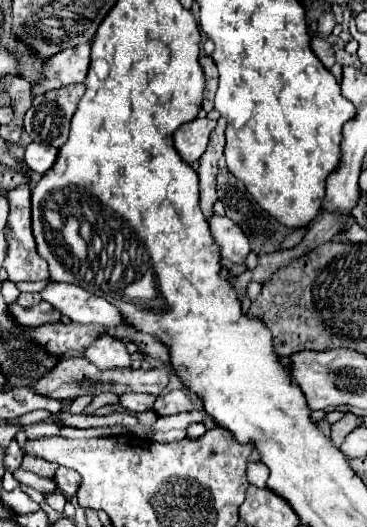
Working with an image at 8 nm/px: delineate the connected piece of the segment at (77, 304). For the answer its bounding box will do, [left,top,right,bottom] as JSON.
[41,282,127,330]

